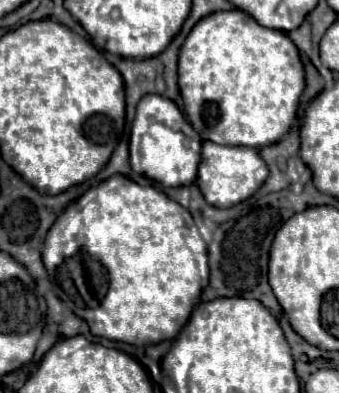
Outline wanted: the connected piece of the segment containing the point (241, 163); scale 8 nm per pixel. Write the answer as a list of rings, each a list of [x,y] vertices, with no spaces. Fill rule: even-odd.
[[[203,142],[203,156],[197,174],[197,186],[201,188],[205,200],[217,208],[231,208],[249,196],[253,196],[269,174],[267,164],[255,148],[245,146],[223,146],[215,142]]]

